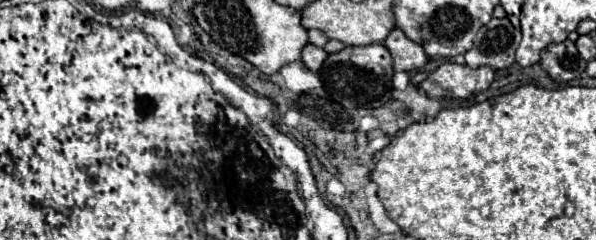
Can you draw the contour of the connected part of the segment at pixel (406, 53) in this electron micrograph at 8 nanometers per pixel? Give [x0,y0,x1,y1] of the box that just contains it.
[385,29,429,73]

